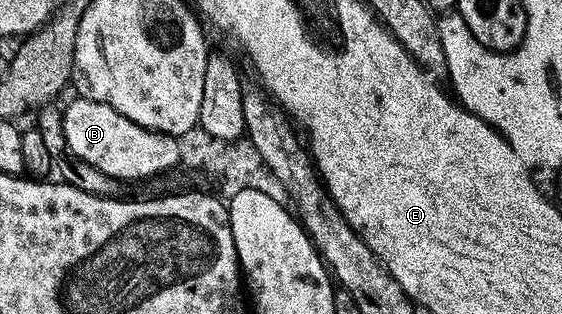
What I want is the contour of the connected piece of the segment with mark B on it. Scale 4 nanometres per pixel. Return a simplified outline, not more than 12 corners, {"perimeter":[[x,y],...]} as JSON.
{"perimeter":[[77,97],[68,154],[122,184],[182,166],[174,136]]}

